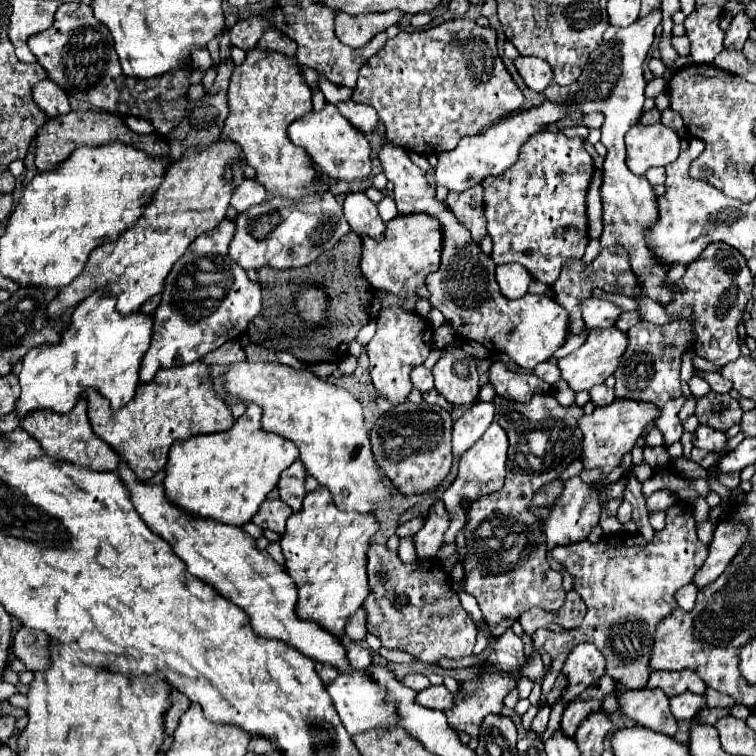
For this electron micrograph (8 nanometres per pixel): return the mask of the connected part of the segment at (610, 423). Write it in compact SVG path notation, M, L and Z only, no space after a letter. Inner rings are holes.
M616 399L610 405L596 407L592 415L584 415L580 419L580 429L584 433L584 453L582 461L586 469L600 467L604 473L610 473L626 453L632 451L636 445L636 439L642 435L642 431L660 415L660 409L654 403L644 401L632 401L632 399Z

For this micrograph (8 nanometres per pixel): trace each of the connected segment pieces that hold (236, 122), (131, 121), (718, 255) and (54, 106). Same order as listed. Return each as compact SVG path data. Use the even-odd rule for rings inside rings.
M260 47L246 51L244 63L234 67L232 77L230 77L228 111L230 113L228 113L228 119L224 121L220 139L232 139L242 147L244 159L248 161L250 167L256 169L256 181L260 181L266 187L266 191L270 191L272 195L282 195L282 197L300 197L300 195L306 195L312 191L330 189L328 185L314 181L314 177L320 173L316 173L314 167L310 167L312 161L306 155L306 151L296 147L288 139L288 133L286 133L290 123L294 123L296 119L300 119L300 117L308 115L308 111L312 111L312 91L310 91L306 79L302 77L302 67L298 65L296 57L286 57L278 51L268 51L268 49L260 49Z
M126 115L126 117L124 117L124 123L126 123L126 127L128 127L128 129L132 129L132 131L136 131L136 133L146 133L146 135L154 133L152 123L150 123L150 121L146 121L146 119Z
M726 243L708 245L708 249L702 251L700 259L696 259L696 263L690 263L686 267L686 273L678 281L678 285L686 287L686 291L678 293L676 299L666 307L666 311L672 319L678 319L682 307L686 305L694 307L692 325L698 337L694 343L698 357L704 357L720 367L738 359L740 345L738 345L736 327L742 319L742 311L746 303L752 299L752 285L754 285L754 277L750 275L746 259L740 255L740 251L736 251Z
M44 79L44 81L36 83L36 85L32 87L32 97L34 97L36 105L38 105L48 117L64 115L64 113L70 111L70 103L68 103L66 91L64 91L58 83L52 83L52 79Z

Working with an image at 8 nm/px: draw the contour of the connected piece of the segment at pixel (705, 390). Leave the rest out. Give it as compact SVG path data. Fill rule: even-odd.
M694 375L690 381L688 381L688 387L690 387L690 393L698 399L702 395L708 395L710 393L710 387L708 383L704 383L704 379L700 379L698 375Z

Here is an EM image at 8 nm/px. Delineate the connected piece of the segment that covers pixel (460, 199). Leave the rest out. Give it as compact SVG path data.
M482 185L470 187L462 193L448 193L446 205L452 209L452 213L468 227L472 233L472 239L480 243L486 235L486 217L484 217L484 199L482 199Z

